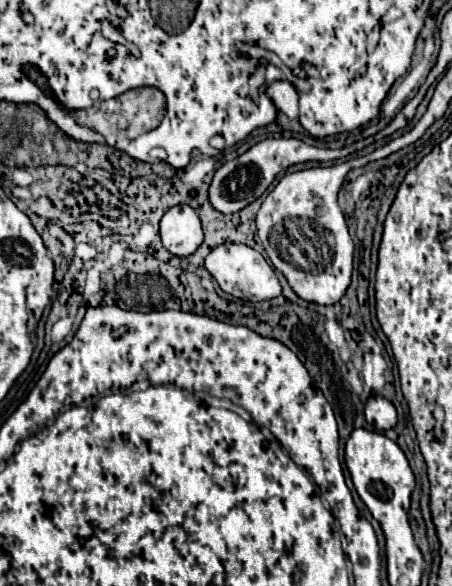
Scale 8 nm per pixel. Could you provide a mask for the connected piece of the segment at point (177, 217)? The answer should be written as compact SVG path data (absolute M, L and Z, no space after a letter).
M187 204L173 206L163 214L159 234L165 250L179 258L191 256L203 242L201 220L197 212Z

